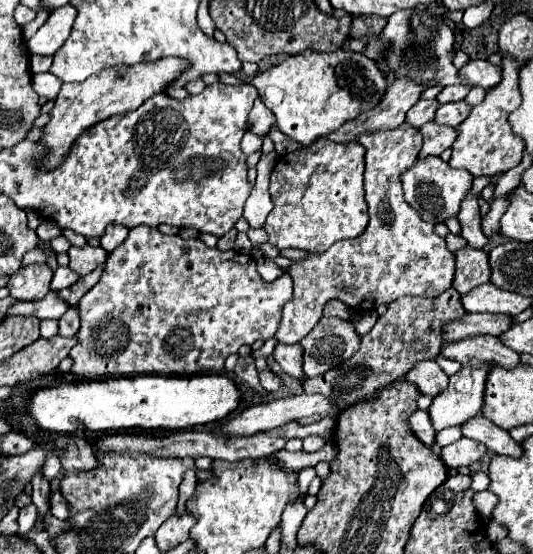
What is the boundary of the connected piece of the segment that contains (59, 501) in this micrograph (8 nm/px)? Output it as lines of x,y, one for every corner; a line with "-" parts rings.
57,490
51,494
51,514
57,516
57,518
69,518
71,516
71,510
69,510
69,504
65,500
65,496

